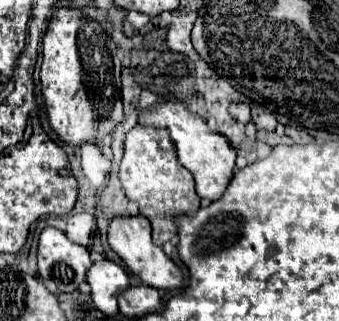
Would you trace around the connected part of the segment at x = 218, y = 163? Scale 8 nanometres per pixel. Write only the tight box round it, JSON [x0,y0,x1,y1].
[139,99,235,201]

